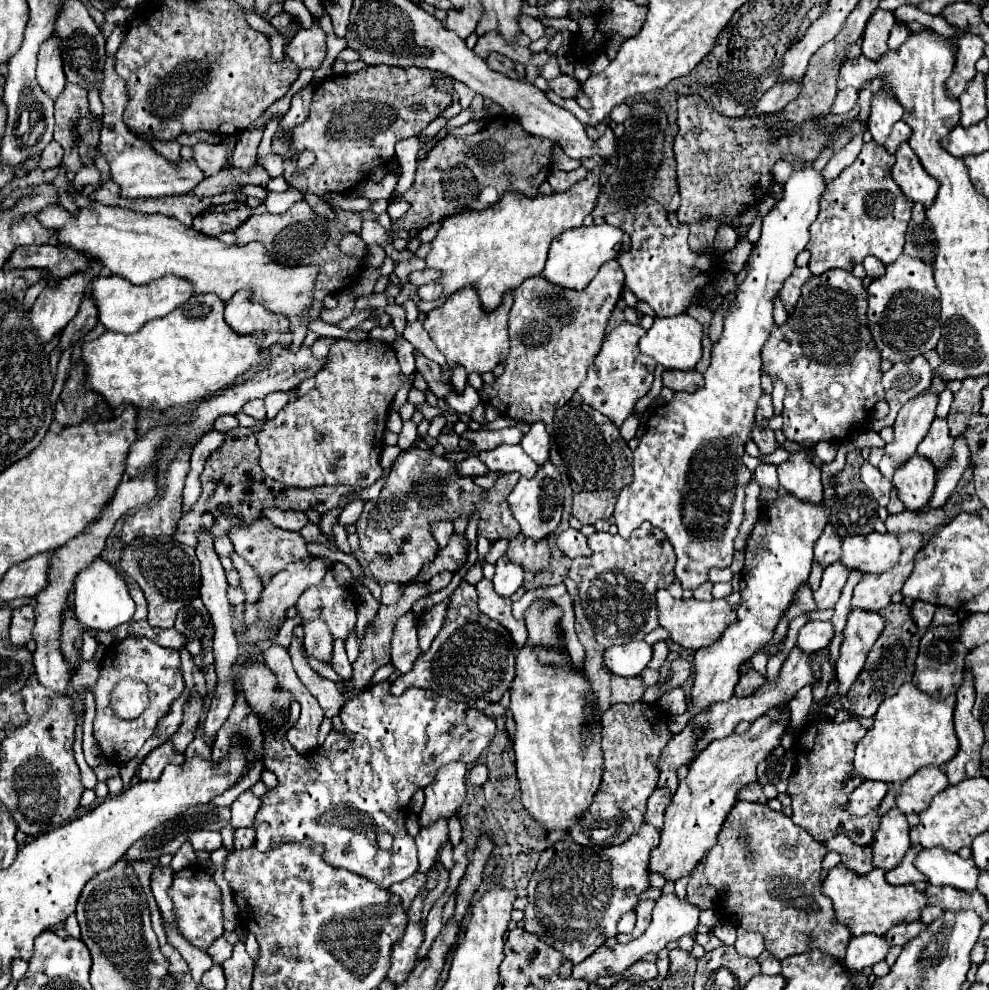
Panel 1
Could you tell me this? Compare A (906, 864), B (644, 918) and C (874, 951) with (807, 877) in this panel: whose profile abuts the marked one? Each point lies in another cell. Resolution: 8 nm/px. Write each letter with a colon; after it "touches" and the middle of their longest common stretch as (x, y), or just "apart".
A: apart
B: apart
C: touches (846, 947)

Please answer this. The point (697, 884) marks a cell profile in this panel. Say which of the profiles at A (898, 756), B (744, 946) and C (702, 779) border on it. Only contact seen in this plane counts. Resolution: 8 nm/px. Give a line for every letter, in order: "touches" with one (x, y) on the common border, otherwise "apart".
A: apart
B: apart
C: touches (694, 868)

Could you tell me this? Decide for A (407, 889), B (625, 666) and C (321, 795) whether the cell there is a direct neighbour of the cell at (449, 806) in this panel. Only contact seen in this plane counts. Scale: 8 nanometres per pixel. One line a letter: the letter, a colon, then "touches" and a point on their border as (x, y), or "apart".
A: apart
B: apart
C: touches (444, 766)

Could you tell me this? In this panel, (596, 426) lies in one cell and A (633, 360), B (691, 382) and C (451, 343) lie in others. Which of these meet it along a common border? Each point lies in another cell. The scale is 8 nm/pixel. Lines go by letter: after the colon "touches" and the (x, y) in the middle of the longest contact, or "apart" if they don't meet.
A: touches (600, 412)
B: apart
C: apart

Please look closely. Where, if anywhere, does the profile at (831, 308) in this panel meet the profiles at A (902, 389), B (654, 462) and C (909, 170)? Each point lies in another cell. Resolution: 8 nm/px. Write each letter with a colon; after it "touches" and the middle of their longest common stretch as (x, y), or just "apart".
A: touches (882, 386)
B: touches (764, 345)
C: apart

